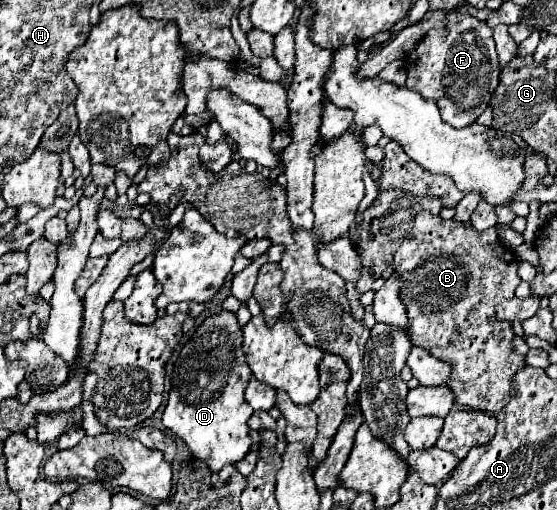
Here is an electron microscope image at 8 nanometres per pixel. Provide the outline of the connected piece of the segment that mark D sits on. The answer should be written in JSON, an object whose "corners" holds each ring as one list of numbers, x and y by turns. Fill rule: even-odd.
{"corners":[[229,310,207,316,183,344,175,360,163,426,179,436,191,454,207,462,213,472,219,472,225,464,239,462,253,444,247,426,253,410,243,398,251,378,253,374,243,354,243,332,237,314]]}

